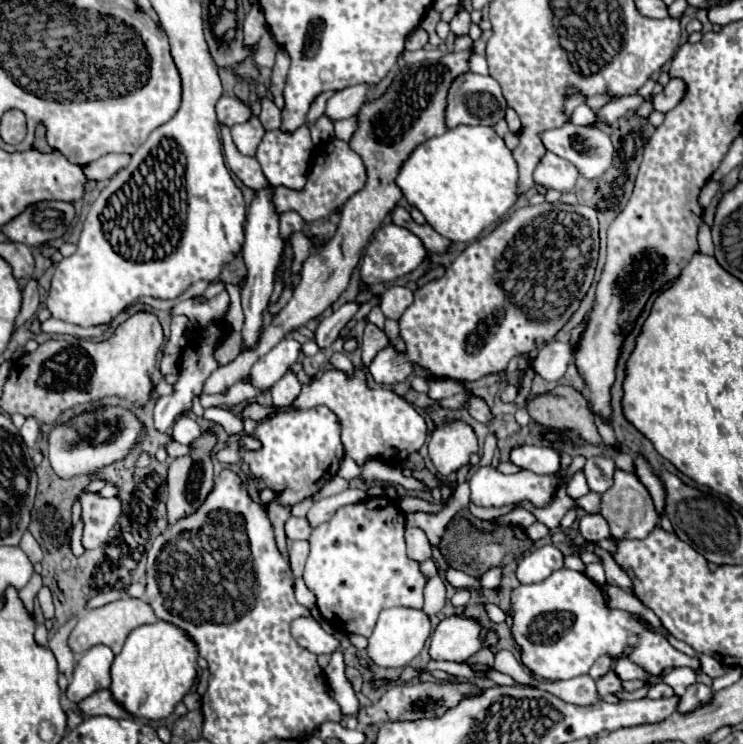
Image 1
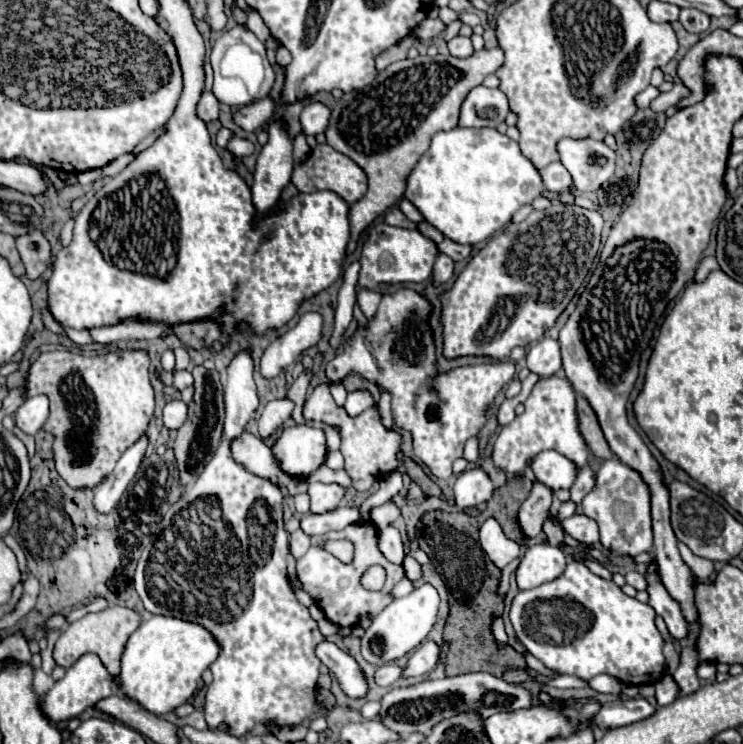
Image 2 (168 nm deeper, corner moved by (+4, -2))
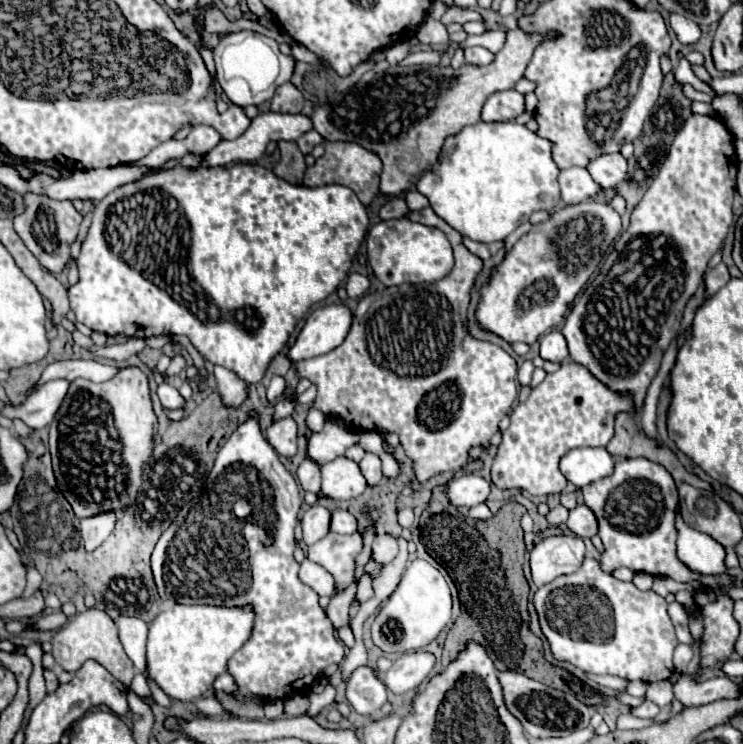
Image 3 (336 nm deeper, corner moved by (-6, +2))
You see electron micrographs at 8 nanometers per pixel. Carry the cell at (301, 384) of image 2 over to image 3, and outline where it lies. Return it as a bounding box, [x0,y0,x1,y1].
[272,402,294,420]

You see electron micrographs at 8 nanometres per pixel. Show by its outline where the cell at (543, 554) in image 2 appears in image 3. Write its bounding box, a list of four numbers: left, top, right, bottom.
[530,536,584,588]

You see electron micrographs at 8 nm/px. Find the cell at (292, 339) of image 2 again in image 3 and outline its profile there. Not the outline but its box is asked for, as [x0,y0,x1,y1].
[288,304,352,362]

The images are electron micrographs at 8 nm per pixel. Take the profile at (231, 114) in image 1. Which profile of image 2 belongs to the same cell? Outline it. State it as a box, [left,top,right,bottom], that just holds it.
[232,98,274,132]

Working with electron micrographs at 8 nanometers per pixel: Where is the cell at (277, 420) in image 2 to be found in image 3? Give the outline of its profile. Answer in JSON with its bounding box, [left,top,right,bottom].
[266,416,296,458]

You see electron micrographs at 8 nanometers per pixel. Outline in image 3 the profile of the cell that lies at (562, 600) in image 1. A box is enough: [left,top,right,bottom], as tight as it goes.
[534,558,678,682]

